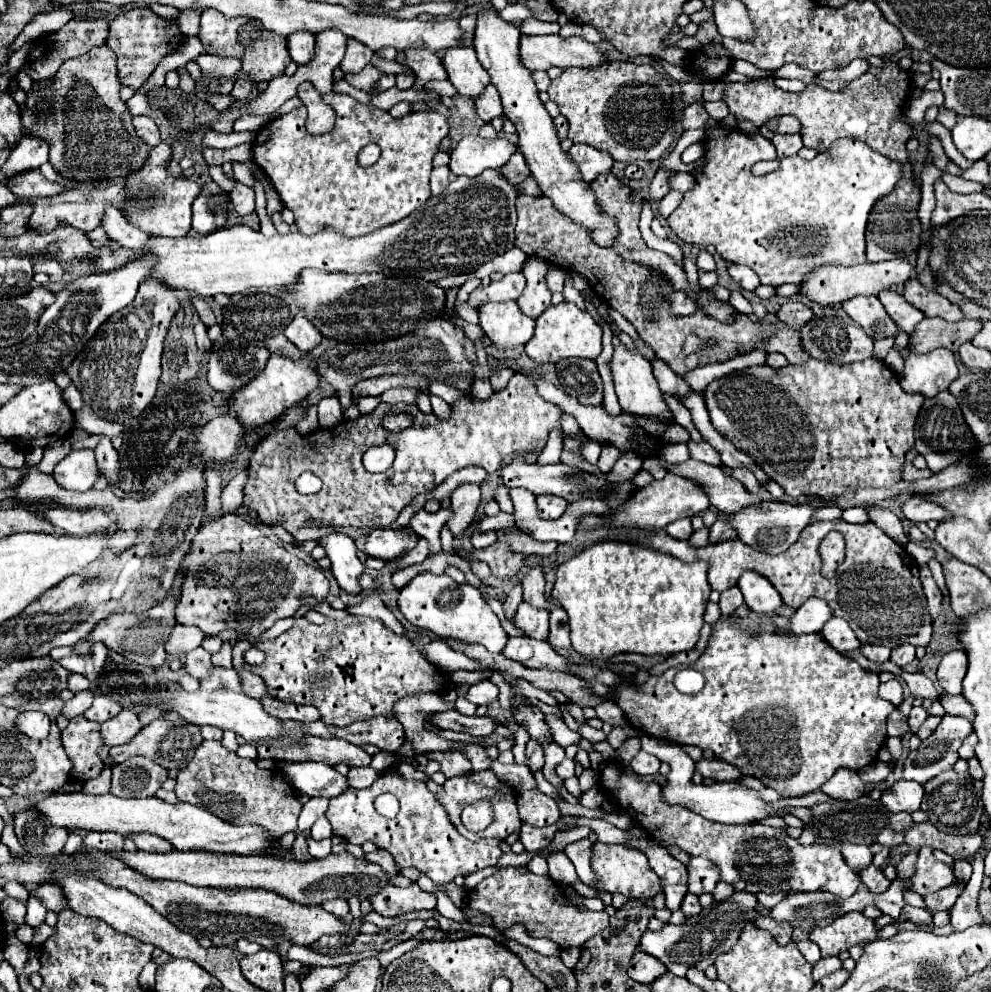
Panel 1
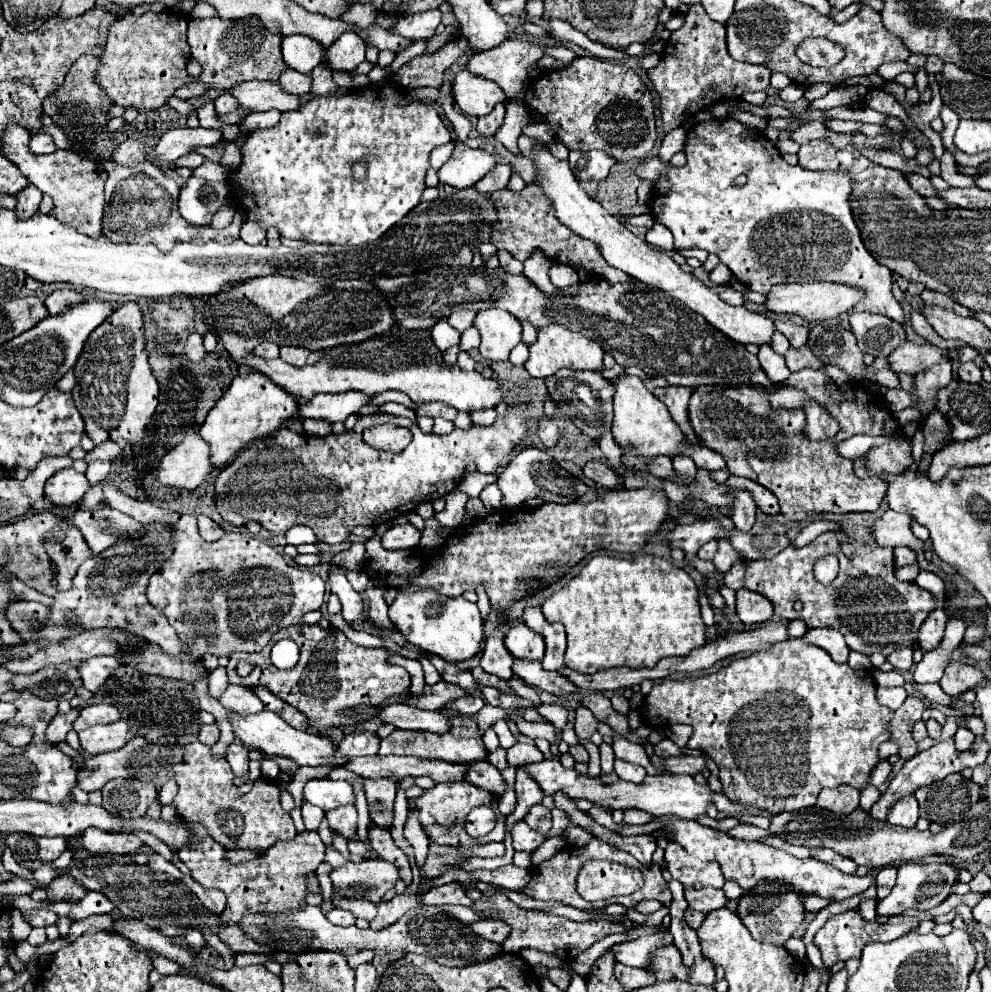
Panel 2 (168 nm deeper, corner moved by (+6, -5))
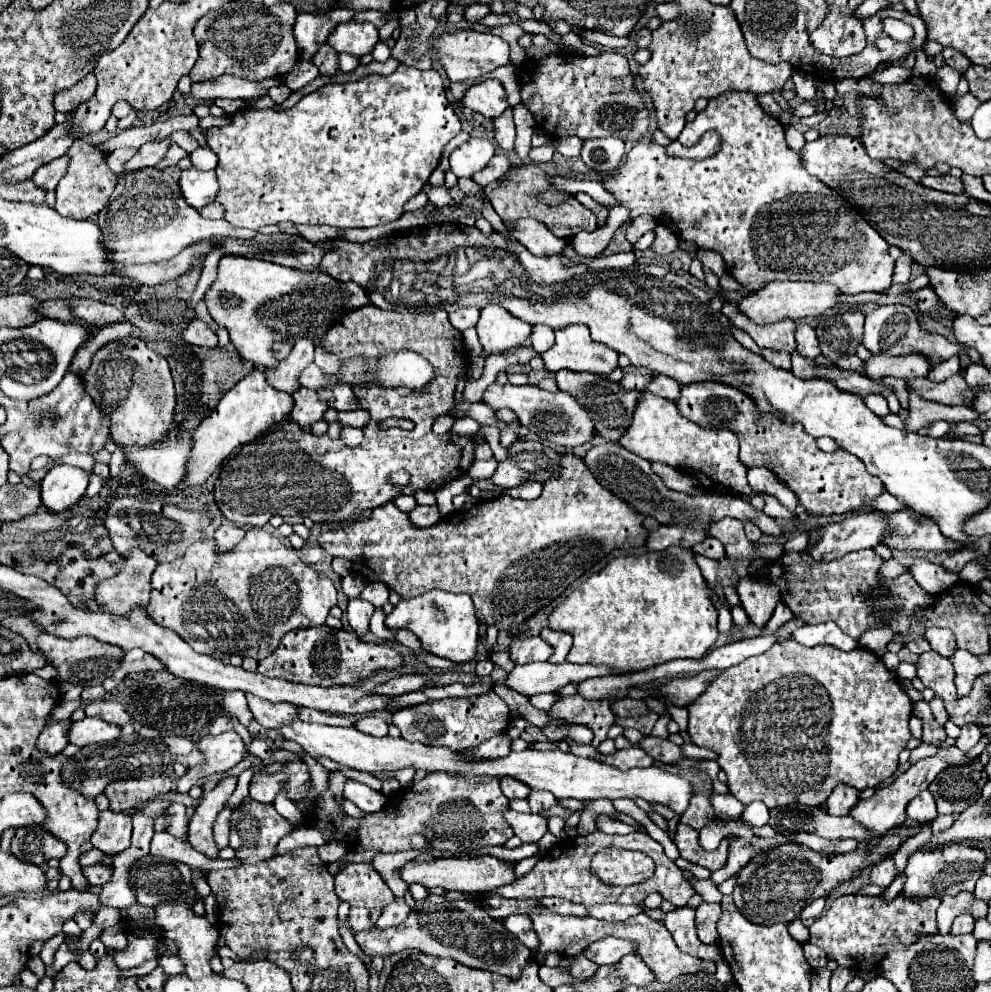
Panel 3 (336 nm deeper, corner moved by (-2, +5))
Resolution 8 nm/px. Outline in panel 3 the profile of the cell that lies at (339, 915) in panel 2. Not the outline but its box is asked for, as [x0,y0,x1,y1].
[348,908,372,930]

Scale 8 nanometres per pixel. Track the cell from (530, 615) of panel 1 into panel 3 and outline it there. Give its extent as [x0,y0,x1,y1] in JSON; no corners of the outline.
[510,636,552,664]

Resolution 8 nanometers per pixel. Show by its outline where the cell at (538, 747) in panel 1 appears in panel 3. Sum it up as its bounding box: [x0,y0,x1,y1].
[528,790,556,814]

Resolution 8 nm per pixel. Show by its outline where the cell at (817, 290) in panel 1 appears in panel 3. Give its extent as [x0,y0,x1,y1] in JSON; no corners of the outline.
[740,280,842,324]

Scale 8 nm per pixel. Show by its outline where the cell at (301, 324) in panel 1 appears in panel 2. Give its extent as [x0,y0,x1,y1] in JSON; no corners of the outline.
[280,346,310,368]

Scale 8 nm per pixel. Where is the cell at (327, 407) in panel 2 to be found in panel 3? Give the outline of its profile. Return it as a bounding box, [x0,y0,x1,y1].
[290,388,328,428]

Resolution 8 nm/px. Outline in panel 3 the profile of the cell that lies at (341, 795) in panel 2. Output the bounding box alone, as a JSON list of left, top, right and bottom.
[344,780,386,814]

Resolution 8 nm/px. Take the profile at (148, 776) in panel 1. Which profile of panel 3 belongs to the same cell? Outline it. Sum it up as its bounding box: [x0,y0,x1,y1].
[106,778,172,812]

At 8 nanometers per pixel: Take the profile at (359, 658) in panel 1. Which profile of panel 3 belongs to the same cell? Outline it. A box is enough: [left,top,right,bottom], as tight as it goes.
[242,626,404,686]

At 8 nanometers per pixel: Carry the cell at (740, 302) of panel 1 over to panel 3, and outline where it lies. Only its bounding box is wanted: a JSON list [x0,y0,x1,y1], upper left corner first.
[760,348,790,370]

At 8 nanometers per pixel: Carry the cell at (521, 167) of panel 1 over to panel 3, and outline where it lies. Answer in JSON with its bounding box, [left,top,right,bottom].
[472,154,510,188]

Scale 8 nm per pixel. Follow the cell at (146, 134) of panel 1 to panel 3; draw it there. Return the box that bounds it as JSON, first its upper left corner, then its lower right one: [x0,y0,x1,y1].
[106,148,138,174]

